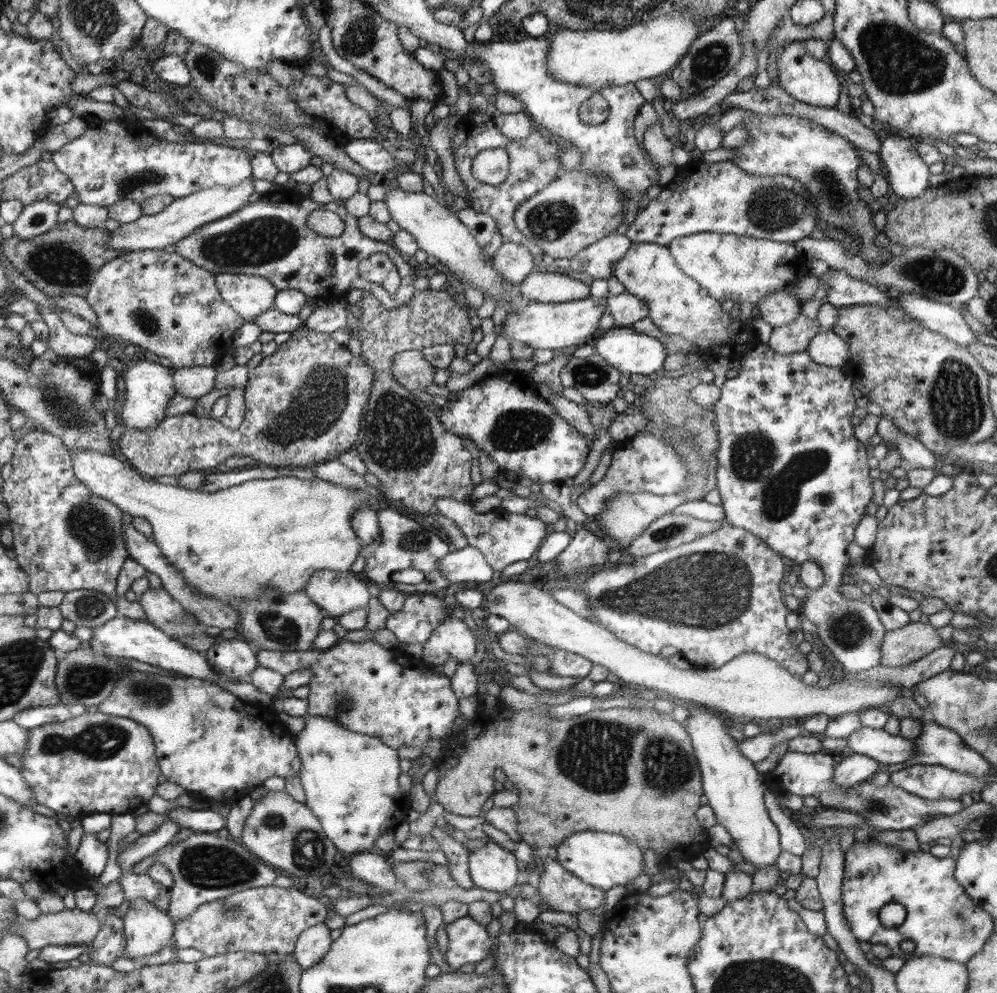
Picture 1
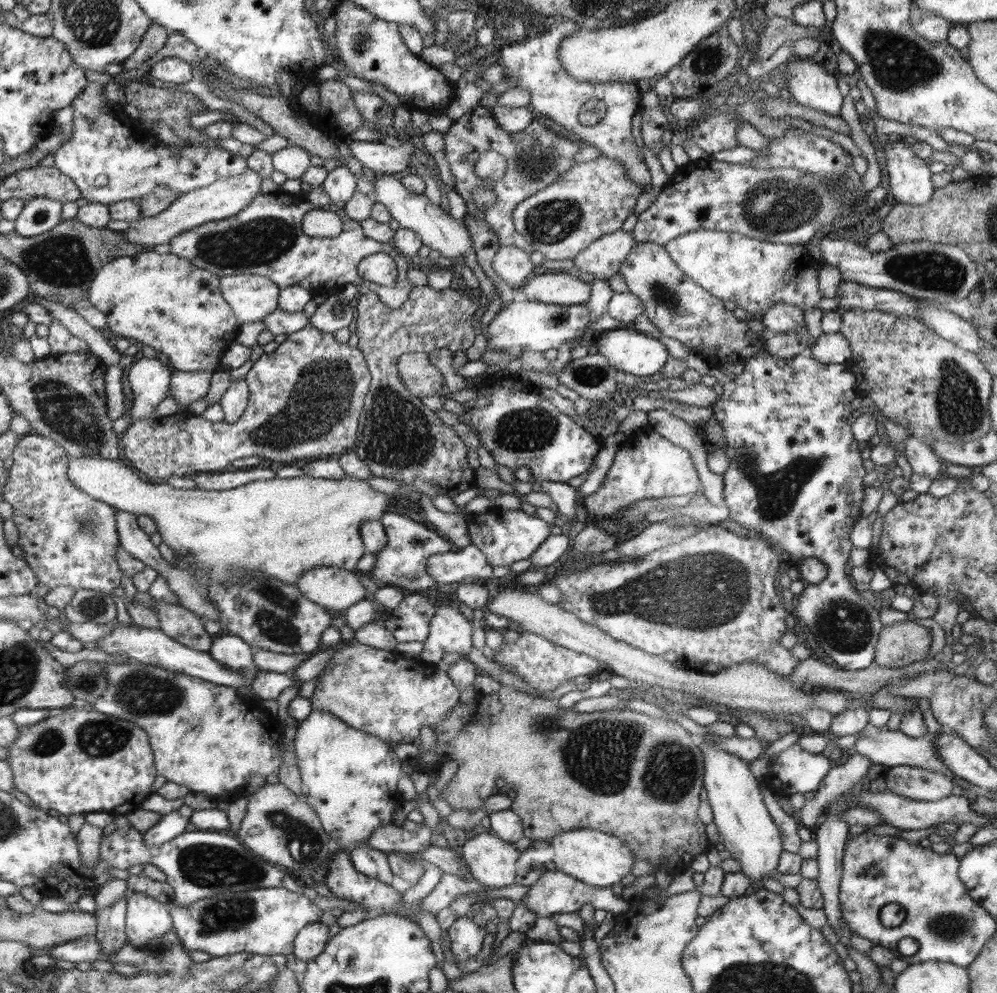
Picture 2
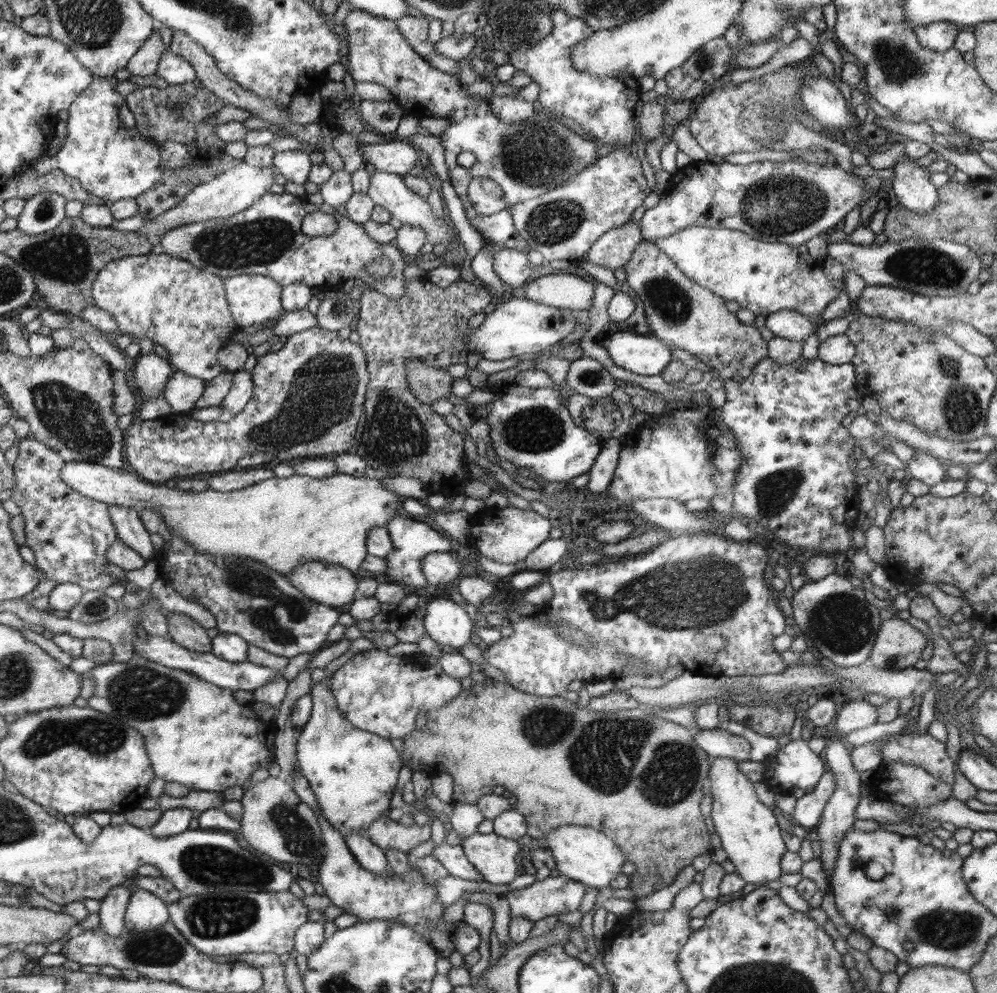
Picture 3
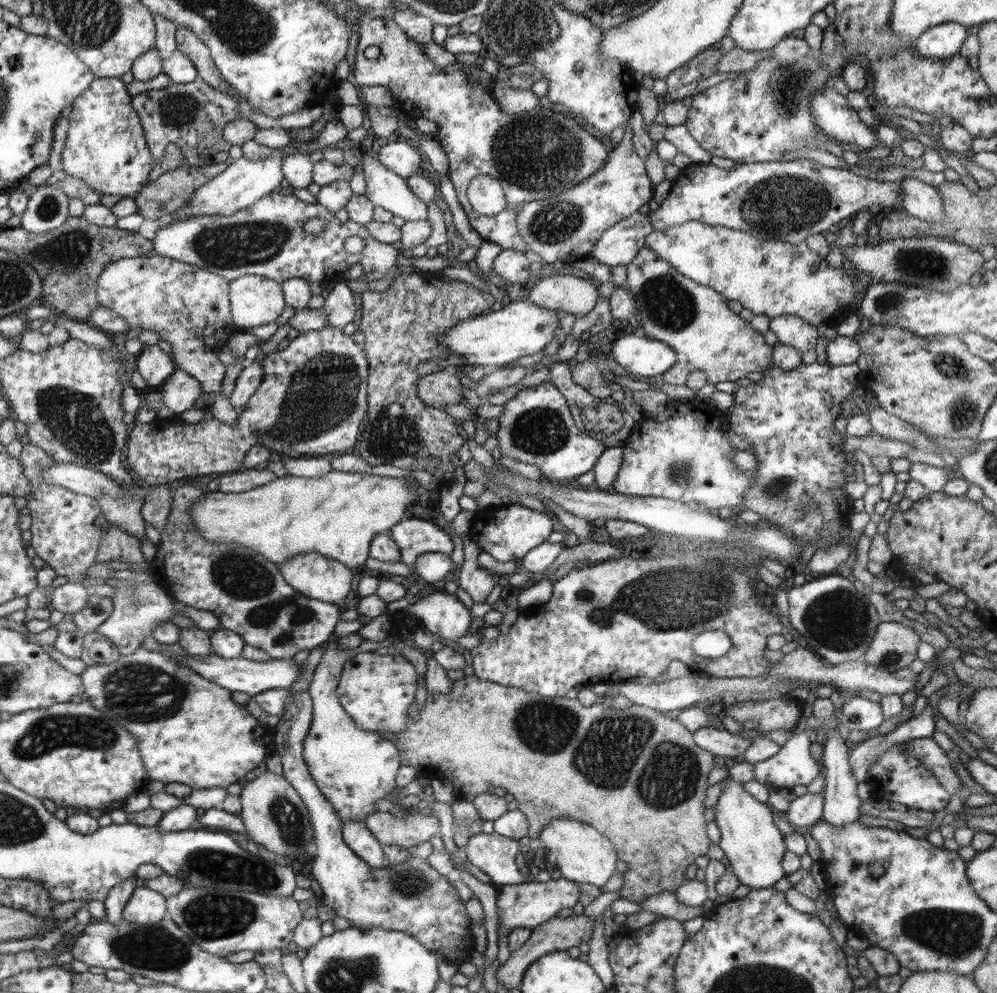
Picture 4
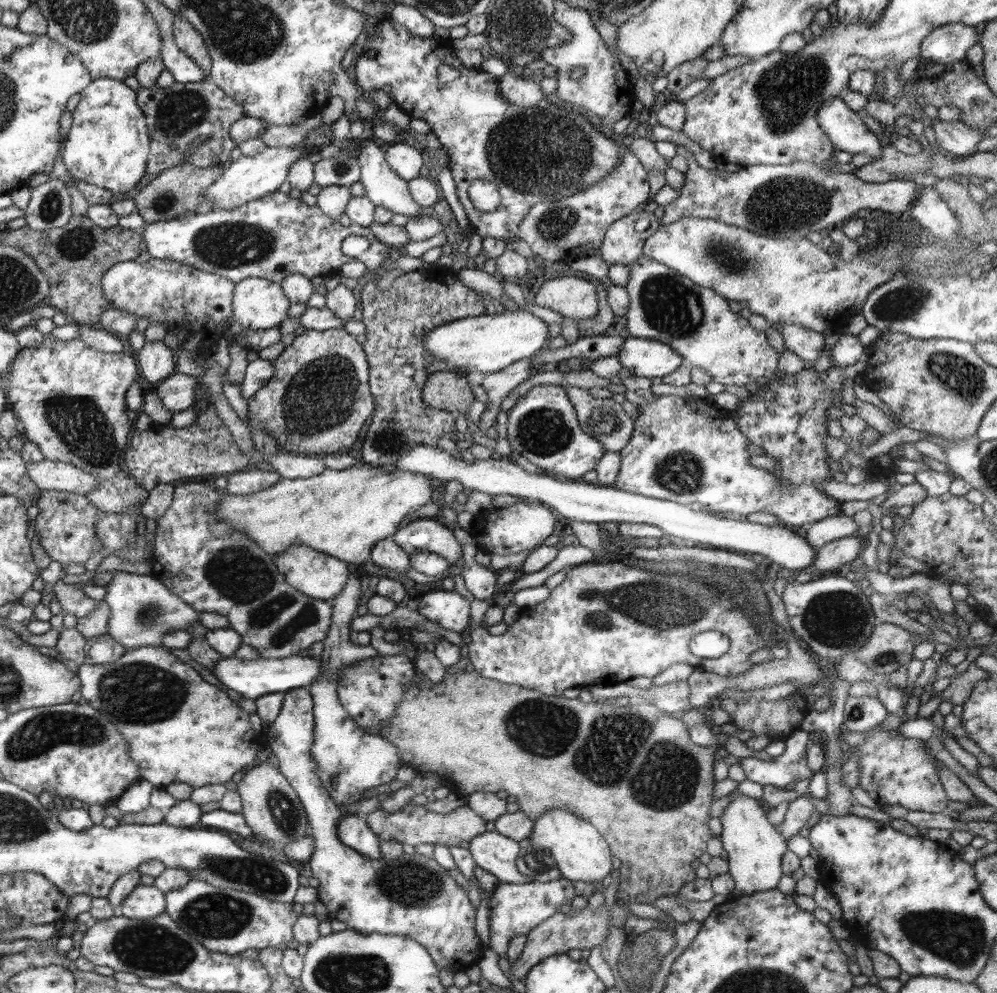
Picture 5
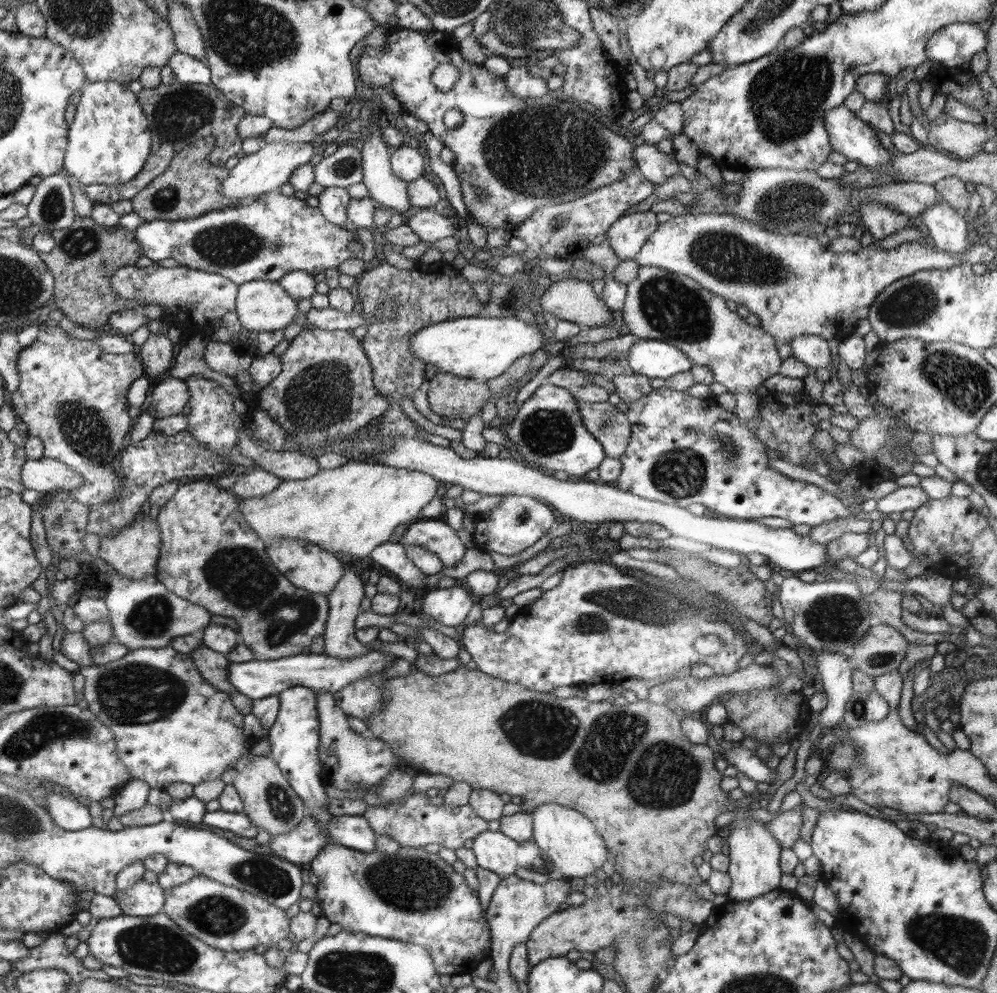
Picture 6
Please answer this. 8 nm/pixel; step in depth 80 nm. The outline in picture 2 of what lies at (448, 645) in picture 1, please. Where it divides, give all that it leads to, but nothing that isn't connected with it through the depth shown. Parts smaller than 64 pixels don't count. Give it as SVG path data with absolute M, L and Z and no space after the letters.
M450 606L436 607L436 615L430 620L429 635L424 644L420 660L425 663L442 665L446 652L466 654L472 650L472 624Z

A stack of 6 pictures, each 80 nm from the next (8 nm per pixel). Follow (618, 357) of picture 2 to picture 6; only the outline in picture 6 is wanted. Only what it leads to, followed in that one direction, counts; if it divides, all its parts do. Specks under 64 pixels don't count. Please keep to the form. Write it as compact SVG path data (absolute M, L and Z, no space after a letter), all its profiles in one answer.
M638 339L626 352L628 367L633 372L655 378L671 378L690 370L693 362L675 345L661 340Z

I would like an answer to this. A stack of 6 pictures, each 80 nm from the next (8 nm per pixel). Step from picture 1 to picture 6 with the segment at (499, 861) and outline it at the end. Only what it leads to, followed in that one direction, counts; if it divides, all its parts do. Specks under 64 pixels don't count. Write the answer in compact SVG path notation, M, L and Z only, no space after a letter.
M488 829L474 839L471 849L476 856L478 869L484 868L506 878L518 868L516 854L520 844L503 832Z

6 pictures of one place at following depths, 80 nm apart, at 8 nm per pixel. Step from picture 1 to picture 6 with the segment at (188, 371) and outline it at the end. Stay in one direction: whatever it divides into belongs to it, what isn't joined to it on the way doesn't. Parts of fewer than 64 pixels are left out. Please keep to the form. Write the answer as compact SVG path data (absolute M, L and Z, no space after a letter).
M166 376L160 379L157 387L154 386L150 398L152 398L151 405L157 411L156 418L159 419L182 413L189 404L191 393L184 380Z

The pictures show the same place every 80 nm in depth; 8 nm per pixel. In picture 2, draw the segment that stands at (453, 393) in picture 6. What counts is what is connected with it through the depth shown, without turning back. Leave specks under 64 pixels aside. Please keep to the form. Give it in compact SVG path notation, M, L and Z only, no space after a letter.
M409 352L397 360L397 371L414 396L422 399L425 396L440 394L444 385L444 375L429 361L429 355L421 352Z

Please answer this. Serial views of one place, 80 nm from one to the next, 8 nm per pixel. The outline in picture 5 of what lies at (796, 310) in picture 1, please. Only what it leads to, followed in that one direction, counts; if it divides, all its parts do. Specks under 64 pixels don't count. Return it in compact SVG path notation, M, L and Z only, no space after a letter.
M784 323L779 326L779 332L782 334L786 349L791 350L805 361L811 360L813 364L825 349L824 336L822 333L810 330L809 328L804 328L794 323Z

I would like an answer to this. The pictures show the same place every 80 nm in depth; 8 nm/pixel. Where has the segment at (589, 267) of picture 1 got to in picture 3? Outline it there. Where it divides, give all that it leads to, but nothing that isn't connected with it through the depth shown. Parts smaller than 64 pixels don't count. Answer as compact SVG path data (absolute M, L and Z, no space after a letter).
M628 220L626 224L606 232L591 248L584 258L580 259L582 265L585 259L592 264L603 266L608 270L622 268L643 242L642 231L639 224Z

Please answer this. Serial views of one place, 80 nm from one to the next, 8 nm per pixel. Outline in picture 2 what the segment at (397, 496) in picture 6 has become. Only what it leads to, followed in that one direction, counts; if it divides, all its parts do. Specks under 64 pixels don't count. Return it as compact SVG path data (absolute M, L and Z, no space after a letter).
M79 456L71 457L69 463L68 476L72 482L80 487L81 491L87 492L88 496L94 497L96 500L106 501L109 505L112 505L115 509L124 512L131 512L137 517L139 515L150 516L156 523L157 532L160 533L162 538L161 542L164 542L166 546L170 547L170 550L174 553L174 556L181 558L181 560L187 560L187 564L195 566L198 571L208 572L210 575L210 583L228 585L230 578L234 575L240 575L240 573L250 573L252 571L262 573L268 578L276 578L276 580L288 584L296 585L300 581L300 577L304 573L316 568L317 566L328 566L332 568L342 568L346 571L355 571L356 564L358 564L358 558L366 552L364 550L364 543L362 537L359 535L359 524L368 519L381 520L384 513L388 512L388 500L390 495L378 492L372 488L366 480L356 479L355 477L347 476L340 480L324 480L316 477L303 477L294 478L272 478L270 480L254 481L238 488L232 488L227 491L213 491L213 490L200 490L200 489L180 489L172 487L167 482L154 482L145 478L140 472L137 472L133 466L120 459L110 460L106 457L96 456Z

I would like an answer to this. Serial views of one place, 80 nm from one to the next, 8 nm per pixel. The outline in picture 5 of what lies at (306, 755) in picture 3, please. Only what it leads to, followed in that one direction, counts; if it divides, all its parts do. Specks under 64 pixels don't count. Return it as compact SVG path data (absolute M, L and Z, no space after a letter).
M355 573L347 581L347 587L331 602L334 610L330 634L323 641L324 652L320 656L323 665L323 674L310 686L313 698L314 731L311 755L315 762L315 775L322 786L339 806L347 806L352 802L363 800L362 794L367 789L390 784L395 780L400 764L398 748L382 735L368 734L356 725L354 718L343 708L339 700L338 688L341 670L358 662L359 659L378 655L371 645L360 646L351 640L352 620L358 616L360 597L362 597L360 577Z

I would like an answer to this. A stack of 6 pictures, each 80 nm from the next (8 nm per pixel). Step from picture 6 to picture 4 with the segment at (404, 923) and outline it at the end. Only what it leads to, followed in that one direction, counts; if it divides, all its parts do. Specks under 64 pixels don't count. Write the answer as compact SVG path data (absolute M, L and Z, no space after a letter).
M308 691L290 695L279 717L278 725L273 728L273 742L281 756L282 776L295 787L311 813L317 848L312 874L322 889L320 901L331 906L336 916L348 918L354 927L407 932L436 952L440 960L458 966L466 962L474 951L470 937L472 924L452 882L432 868L427 860L413 856L400 864L372 868L343 841L340 817L311 779L302 756L303 742L313 718L313 700Z

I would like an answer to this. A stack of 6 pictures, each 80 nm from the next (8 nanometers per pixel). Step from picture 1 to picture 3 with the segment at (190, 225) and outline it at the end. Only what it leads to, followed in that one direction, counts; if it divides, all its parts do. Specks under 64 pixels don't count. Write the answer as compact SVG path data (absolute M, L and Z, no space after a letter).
M240 162L240 165L216 176L212 181L205 184L196 185L178 204L163 215L157 216L152 220L145 221L146 230L142 228L139 234L148 238L148 241L157 246L157 243L166 233L185 224L202 223L204 220L228 219L238 215L239 212L246 211L252 204L258 202L266 191L270 191L270 186L275 182L274 164L268 168L260 169L255 165Z

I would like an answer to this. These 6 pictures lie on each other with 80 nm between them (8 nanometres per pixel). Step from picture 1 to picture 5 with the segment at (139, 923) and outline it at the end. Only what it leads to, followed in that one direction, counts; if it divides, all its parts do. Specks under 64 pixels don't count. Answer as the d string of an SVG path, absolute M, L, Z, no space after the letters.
M138 885L120 906L122 916L132 920L155 919L167 910L166 894L154 885Z

